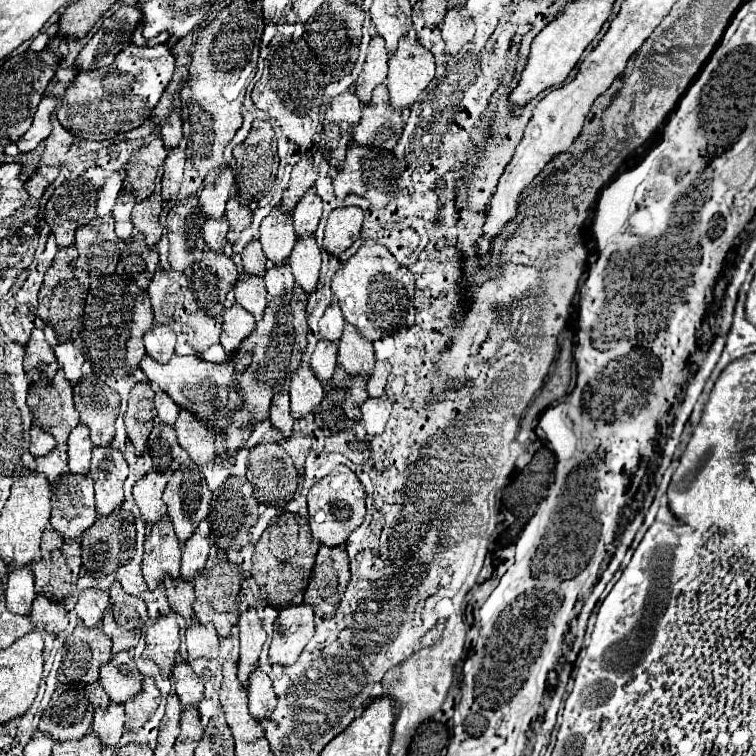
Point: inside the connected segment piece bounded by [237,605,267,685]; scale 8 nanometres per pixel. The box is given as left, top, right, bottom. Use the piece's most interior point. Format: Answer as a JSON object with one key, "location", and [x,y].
{"location":[253,635]}

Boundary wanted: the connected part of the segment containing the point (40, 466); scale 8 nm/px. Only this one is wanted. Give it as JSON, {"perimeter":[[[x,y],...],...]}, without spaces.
{"perimeter":[[[57,445],[61,449],[53,449],[49,455],[43,455],[37,459],[37,471],[45,473],[47,479],[57,479],[59,475],[63,475],[69,467],[67,467],[67,447],[65,445]]]}

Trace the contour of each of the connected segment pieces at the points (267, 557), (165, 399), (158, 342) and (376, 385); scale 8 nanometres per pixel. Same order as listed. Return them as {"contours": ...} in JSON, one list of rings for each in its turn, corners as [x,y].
{"contours":[[[[285,509],[277,517],[273,517],[259,541],[255,543],[251,575],[259,583],[259,599],[277,609],[289,603],[303,603],[303,593],[309,583],[317,549],[319,543],[311,539],[309,521],[305,517],[299,517],[299,513],[291,513]]],[[[161,389],[155,391],[155,407],[157,407],[157,413],[159,413],[159,419],[163,423],[169,423],[173,425],[177,421],[177,415],[179,415],[179,407],[177,403]]],[[[155,323],[143,337],[147,355],[157,359],[159,363],[167,363],[171,355],[175,353],[175,331],[169,325],[159,325]]],[[[377,361],[375,363],[375,371],[367,379],[367,391],[369,391],[371,397],[383,397],[385,395],[389,371],[391,371],[391,363],[389,361]]]]}

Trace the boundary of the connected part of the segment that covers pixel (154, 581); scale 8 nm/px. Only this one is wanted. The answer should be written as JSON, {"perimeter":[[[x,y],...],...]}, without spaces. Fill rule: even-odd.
{"perimeter":[[[161,519],[151,525],[151,531],[145,537],[145,553],[141,573],[149,585],[155,589],[165,575],[179,575],[181,563],[181,545],[173,531],[169,519]]]}

